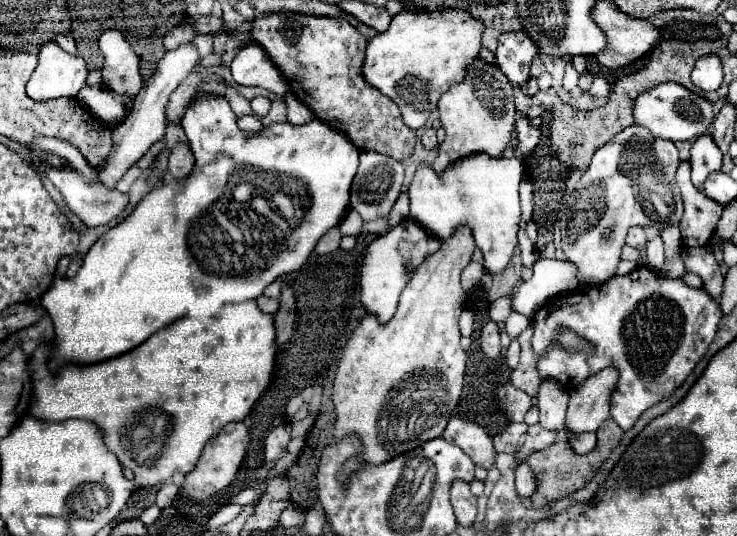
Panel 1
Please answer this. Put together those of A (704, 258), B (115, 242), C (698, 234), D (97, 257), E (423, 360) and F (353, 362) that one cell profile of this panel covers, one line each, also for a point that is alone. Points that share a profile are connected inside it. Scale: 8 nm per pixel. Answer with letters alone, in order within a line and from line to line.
A
B D
C
E F

